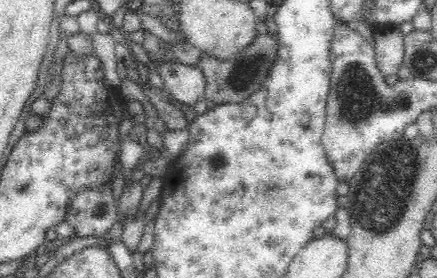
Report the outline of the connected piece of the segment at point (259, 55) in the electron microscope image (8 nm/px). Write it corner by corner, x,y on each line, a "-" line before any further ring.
265,32
255,34
249,46
231,58
217,58
210,54
202,53
195,66
203,71
206,80
204,90
205,100
210,100
216,105
227,103
240,103
249,98
253,92
263,86
269,76
273,61
277,58
279,48
278,37
273,33

